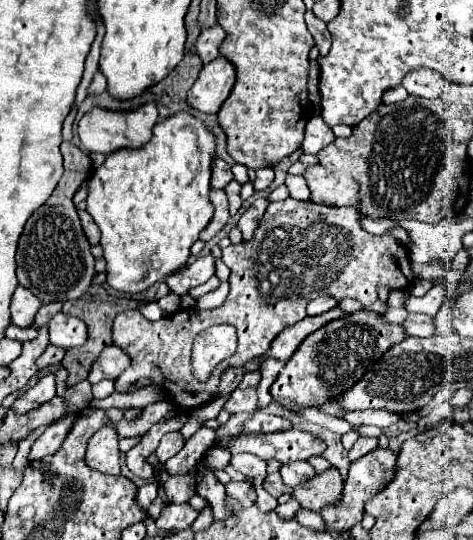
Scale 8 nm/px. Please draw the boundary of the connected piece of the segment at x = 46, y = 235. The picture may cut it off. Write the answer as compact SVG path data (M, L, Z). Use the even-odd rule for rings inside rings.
M63 141L60 152L64 157L64 175L56 185L54 193L50 195L50 199L42 207L38 207L26 221L16 253L18 283L34 291L34 295L38 295L42 303L82 297L96 275L94 271L96 259L90 253L90 243L82 231L78 209L72 199L76 189L82 185L82 181L88 179L92 171L92 163L90 157L72 142Z

